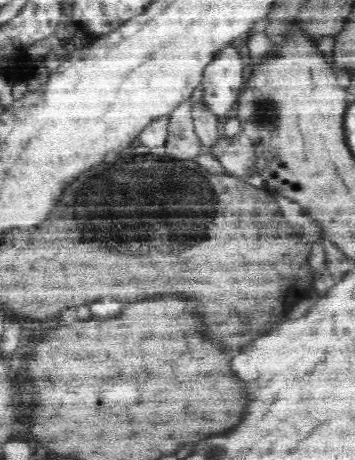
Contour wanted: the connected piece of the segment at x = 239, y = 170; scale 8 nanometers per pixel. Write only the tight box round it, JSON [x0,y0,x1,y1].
[202,124,257,179]

